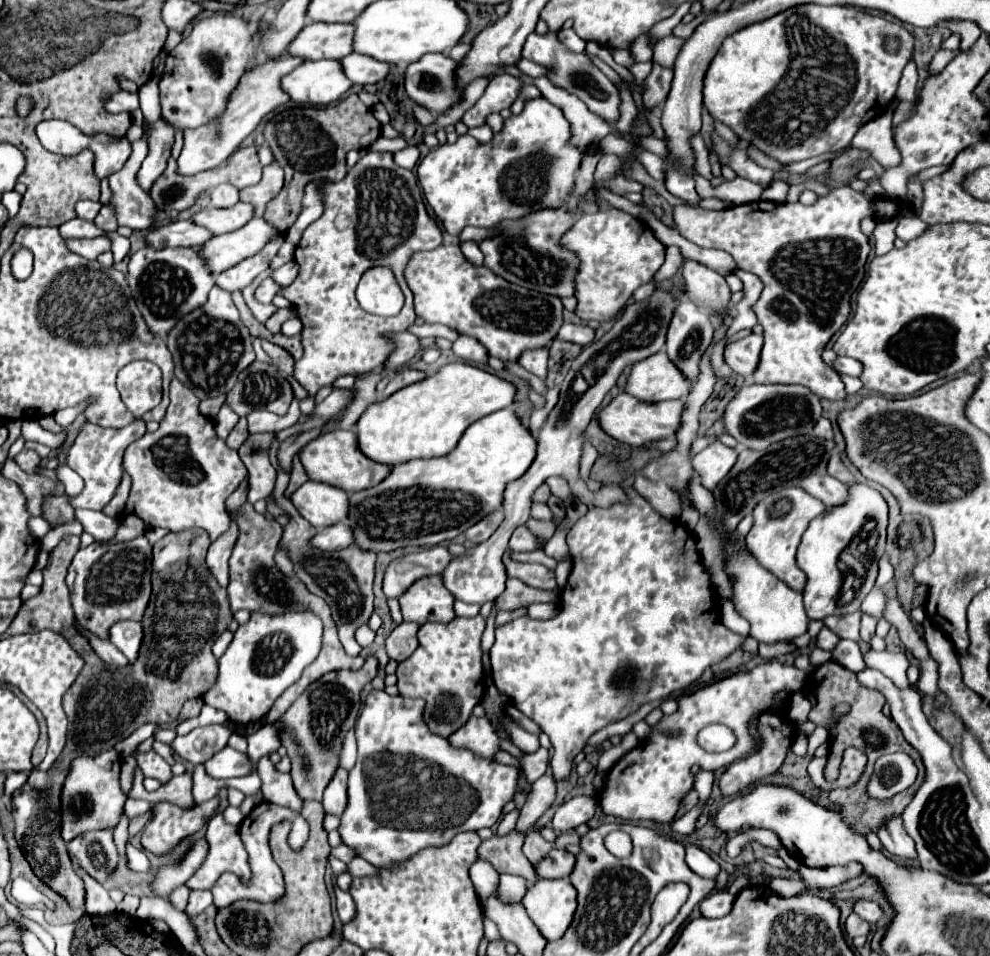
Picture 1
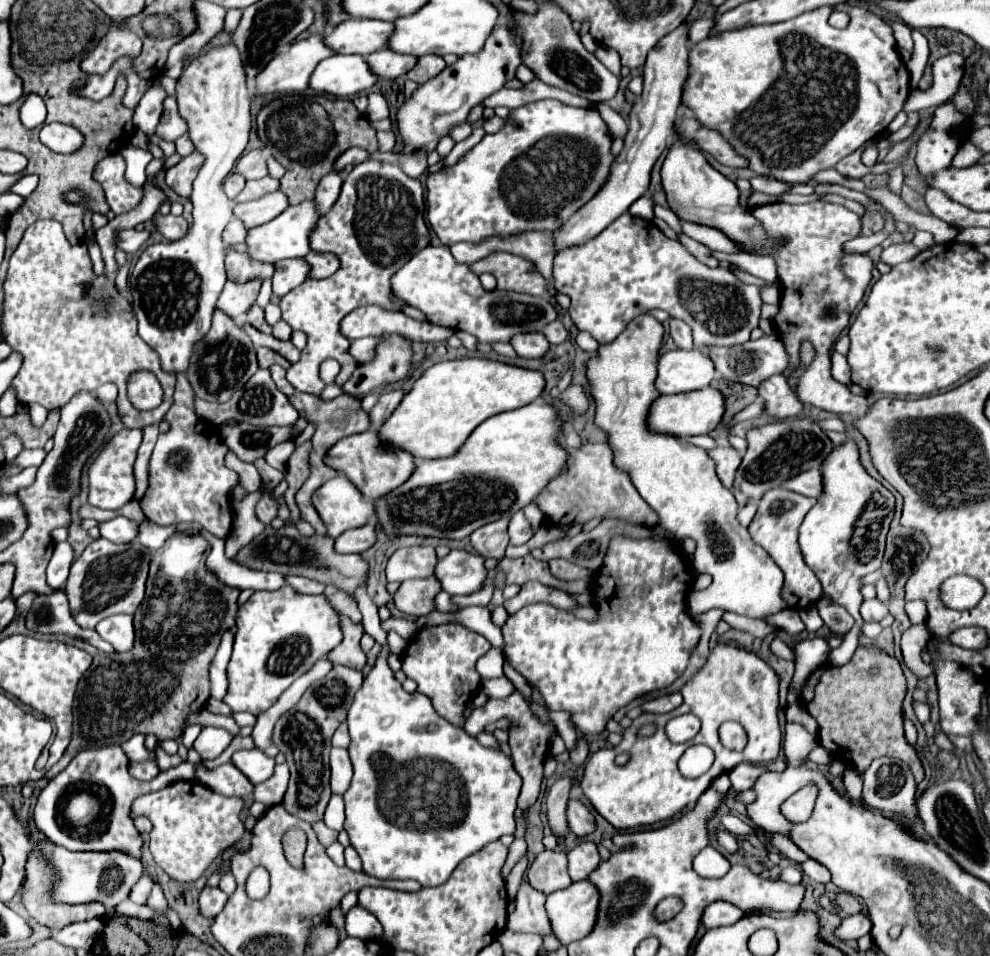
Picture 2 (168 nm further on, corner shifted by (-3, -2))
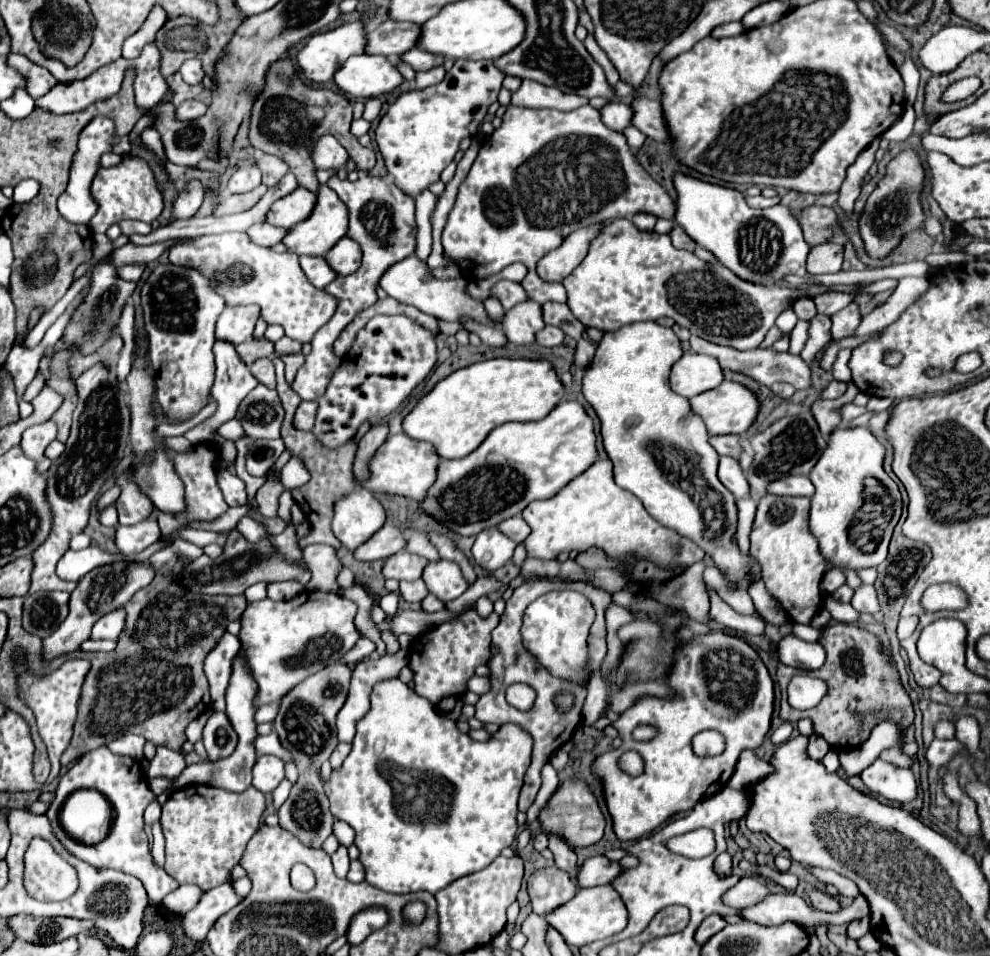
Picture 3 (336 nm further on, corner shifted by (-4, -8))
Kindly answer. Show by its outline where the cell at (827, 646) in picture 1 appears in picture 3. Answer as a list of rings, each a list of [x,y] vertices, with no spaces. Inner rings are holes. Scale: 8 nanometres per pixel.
[[[786,635],[778,641],[778,657],[784,665],[798,669],[818,669],[822,667],[826,653],[820,643],[808,643],[796,635]]]

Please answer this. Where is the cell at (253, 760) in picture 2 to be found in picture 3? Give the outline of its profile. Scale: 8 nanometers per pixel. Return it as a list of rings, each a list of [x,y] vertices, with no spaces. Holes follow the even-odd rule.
[[[260,755],[254,765],[252,785],[262,793],[272,793],[284,777],[286,777],[286,771],[284,771],[284,761],[280,757]]]

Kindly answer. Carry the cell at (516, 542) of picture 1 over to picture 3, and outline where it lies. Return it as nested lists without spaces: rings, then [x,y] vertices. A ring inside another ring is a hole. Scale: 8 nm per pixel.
[[[518,515],[518,517],[510,517],[510,519],[502,521],[502,525],[498,525],[498,531],[502,531],[506,537],[514,539],[516,543],[522,543],[522,541],[528,537],[530,527],[528,527],[528,523]]]

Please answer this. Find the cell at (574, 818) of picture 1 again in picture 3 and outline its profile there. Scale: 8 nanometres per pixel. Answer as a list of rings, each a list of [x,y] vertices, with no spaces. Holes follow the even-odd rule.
[[[584,779],[562,781],[562,785],[552,793],[548,803],[540,811],[538,819],[540,819],[542,829],[548,835],[562,837],[568,845],[572,845],[572,849],[590,847],[590,845],[598,843],[602,839],[604,827],[606,827],[606,819],[598,807],[598,799],[592,795],[592,789],[590,789],[590,785],[586,785]]]

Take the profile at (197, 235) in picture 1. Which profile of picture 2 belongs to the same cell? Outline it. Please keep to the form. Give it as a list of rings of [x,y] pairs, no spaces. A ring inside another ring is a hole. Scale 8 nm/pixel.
[[[231,219],[225,227],[225,235],[223,235],[223,243],[225,245],[235,245],[235,243],[243,243],[245,241],[245,235],[247,235],[247,229],[243,227],[241,221],[237,219]]]

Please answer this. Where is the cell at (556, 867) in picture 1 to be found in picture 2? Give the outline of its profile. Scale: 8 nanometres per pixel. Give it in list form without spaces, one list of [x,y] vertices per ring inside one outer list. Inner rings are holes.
[[[583,841],[567,853],[567,861],[569,861],[567,871],[571,881],[583,881],[589,877],[593,869],[597,869],[601,859],[597,853],[597,845],[591,841]]]

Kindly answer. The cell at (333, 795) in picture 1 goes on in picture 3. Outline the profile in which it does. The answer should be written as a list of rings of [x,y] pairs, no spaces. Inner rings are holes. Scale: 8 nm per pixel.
[[[338,743],[338,747],[334,749],[334,753],[330,757],[330,763],[332,763],[334,769],[338,769],[342,765],[342,761],[346,759],[346,755],[350,753],[350,747],[352,747],[350,743]]]

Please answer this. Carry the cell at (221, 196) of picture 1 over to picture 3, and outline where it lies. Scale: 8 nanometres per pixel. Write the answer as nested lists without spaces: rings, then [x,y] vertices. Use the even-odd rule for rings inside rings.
[[[244,167],[238,169],[230,181],[228,181],[228,193],[246,193],[252,191],[254,187],[258,187],[262,181],[262,173],[258,167]]]

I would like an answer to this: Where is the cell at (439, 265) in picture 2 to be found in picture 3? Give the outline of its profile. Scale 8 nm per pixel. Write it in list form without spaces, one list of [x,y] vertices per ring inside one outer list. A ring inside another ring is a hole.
[[[416,255],[406,257],[406,261],[394,263],[380,277],[380,287],[390,297],[394,297],[394,299],[398,299],[398,301],[402,301],[406,305],[414,305],[414,307],[418,307],[420,311],[424,311],[424,313],[428,313],[432,317],[438,317],[438,319],[444,319],[444,321],[458,321],[460,315],[468,315],[468,317],[472,317],[472,319],[476,319],[476,321],[480,321],[484,325],[496,327],[496,323],[492,323],[486,317],[482,301],[466,295],[466,291],[464,291],[466,285],[468,285],[468,281],[464,277],[458,277],[458,279],[452,279],[452,281],[440,281],[440,279],[430,277],[426,263],[422,263]]]

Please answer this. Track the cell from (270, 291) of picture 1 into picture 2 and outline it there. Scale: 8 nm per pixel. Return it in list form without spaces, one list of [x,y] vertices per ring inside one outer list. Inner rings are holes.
[[[285,259],[275,265],[273,273],[273,295],[285,295],[307,279],[309,267],[303,259]]]

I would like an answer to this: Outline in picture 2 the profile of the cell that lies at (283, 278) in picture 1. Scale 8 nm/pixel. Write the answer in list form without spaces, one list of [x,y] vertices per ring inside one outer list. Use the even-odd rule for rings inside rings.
[[[311,251],[303,259],[305,259],[305,263],[309,263],[309,277],[311,279],[329,277],[339,267],[339,259],[335,255],[331,255],[331,253],[315,253],[315,251]]]

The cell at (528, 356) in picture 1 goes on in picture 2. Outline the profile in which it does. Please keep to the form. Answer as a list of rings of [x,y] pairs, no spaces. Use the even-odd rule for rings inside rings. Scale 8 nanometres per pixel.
[[[543,333],[517,335],[517,337],[513,337],[511,345],[517,351],[517,355],[523,359],[541,359],[549,351],[549,341],[545,339]]]

